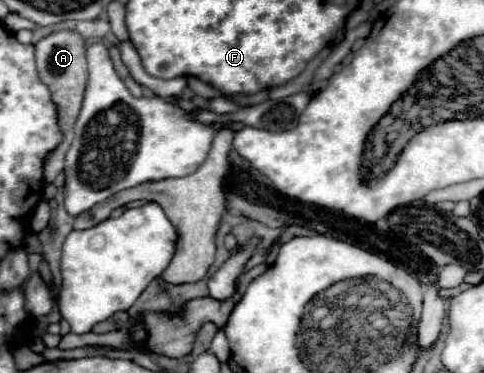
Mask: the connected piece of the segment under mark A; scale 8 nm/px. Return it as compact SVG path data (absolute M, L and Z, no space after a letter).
M54 32L42 38L36 44L36 66L38 66L40 80L48 86L52 102L56 104L58 124L62 130L62 142L44 160L44 182L50 184L64 168L64 152L68 150L68 144L72 142L72 124L76 122L76 116L80 112L80 104L84 98L84 84L88 80L86 46L84 46L82 36L76 32Z

